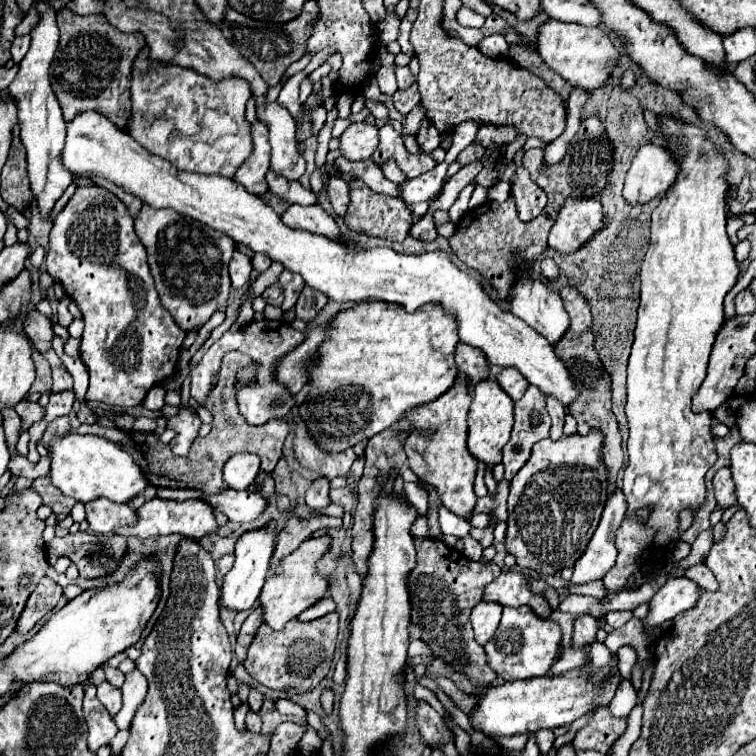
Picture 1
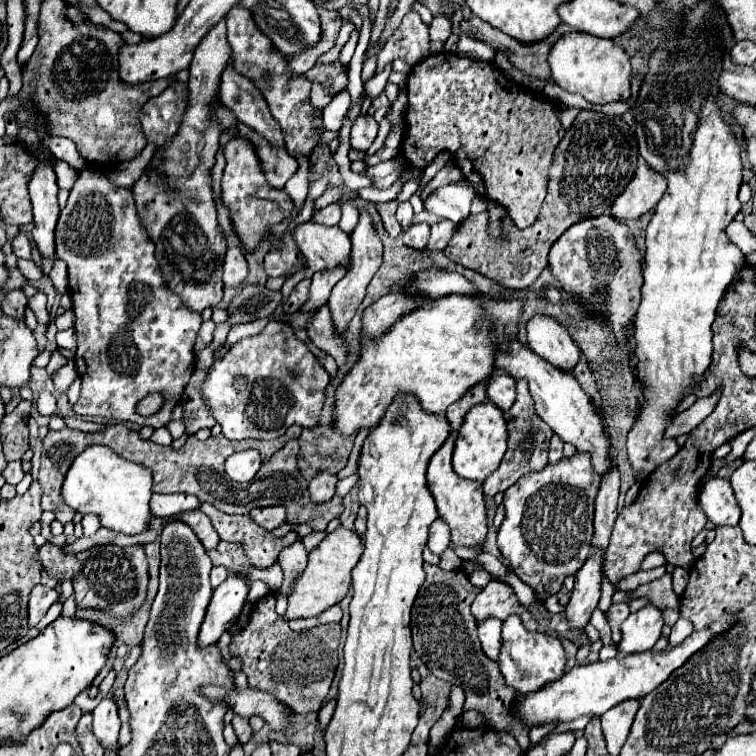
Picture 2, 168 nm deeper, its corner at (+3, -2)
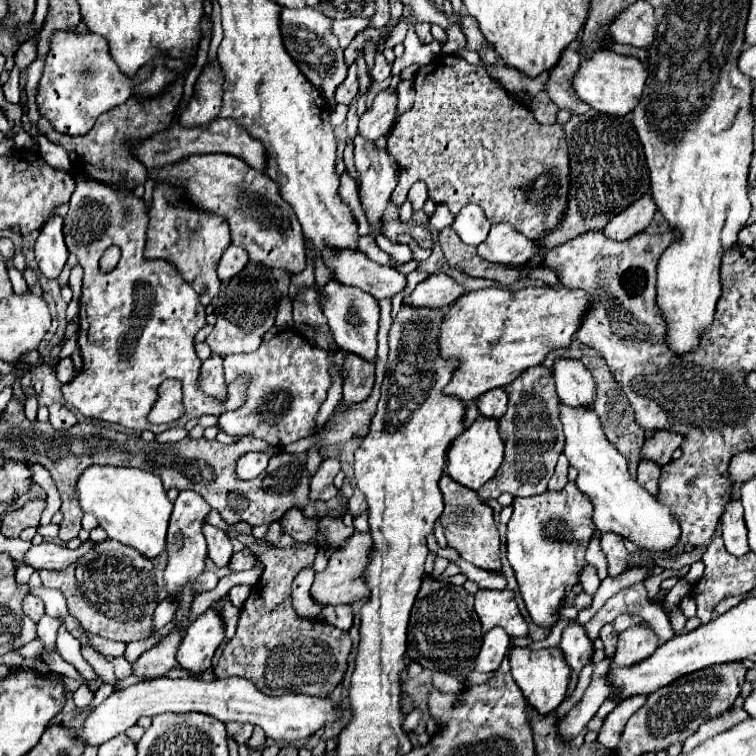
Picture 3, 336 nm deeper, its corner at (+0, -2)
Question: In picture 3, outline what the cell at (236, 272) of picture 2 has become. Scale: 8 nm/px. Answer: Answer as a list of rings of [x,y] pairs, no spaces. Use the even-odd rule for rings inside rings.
[[[230,245],[218,263],[220,281],[228,283],[228,279],[232,279],[232,275],[238,275],[246,267],[246,263],[248,263],[248,253],[242,247]]]

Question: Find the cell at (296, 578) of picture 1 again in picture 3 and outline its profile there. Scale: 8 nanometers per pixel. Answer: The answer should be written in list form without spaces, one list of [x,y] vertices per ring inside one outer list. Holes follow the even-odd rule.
[[[354,531],[354,535],[348,537],[342,547],[332,551],[326,569],[322,573],[316,573],[314,585],[310,589],[312,599],[318,605],[342,605],[342,603],[354,603],[358,599],[366,599],[370,595],[370,589],[366,587],[366,583],[362,579],[362,571],[364,571],[370,547],[372,547],[370,533]]]

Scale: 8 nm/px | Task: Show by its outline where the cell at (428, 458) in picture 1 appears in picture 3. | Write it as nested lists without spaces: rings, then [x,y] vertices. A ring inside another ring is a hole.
[[[450,475],[440,477],[440,491],[444,495],[446,509],[440,517],[440,523],[444,527],[448,545],[460,551],[462,559],[470,561],[476,567],[488,569],[488,571],[500,571],[500,537],[498,529],[494,525],[492,507],[488,507],[484,501],[480,501],[478,493],[456,483]]]

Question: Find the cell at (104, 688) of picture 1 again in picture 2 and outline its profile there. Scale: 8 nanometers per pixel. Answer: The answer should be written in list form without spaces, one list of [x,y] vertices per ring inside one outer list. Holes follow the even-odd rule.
[[[101,699],[97,709],[93,711],[93,733],[103,749],[119,751],[119,715],[117,705],[111,699]]]

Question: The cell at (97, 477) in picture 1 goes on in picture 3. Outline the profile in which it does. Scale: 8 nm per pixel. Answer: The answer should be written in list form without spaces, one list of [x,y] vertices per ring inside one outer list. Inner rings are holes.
[[[92,465],[80,475],[76,483],[76,495],[80,509],[84,513],[92,513],[98,519],[100,527],[106,529],[108,539],[130,545],[148,559],[164,551],[172,503],[168,501],[158,475],[150,475],[138,467]]]

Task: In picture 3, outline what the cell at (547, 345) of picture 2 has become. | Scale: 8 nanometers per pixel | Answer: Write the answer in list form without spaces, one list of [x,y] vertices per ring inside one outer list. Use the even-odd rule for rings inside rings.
[[[560,357],[552,365],[552,377],[556,383],[556,391],[562,403],[580,407],[594,403],[594,379],[590,371],[578,359]]]

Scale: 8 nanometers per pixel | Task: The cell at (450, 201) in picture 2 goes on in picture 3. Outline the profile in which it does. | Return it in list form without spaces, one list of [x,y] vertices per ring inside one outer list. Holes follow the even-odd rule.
[[[468,205],[454,215],[452,229],[464,243],[480,245],[490,231],[490,221],[486,219],[484,211],[478,205]]]

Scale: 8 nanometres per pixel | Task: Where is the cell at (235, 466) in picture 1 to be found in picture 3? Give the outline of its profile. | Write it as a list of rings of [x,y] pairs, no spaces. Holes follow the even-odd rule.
[[[250,451],[250,453],[246,453],[246,455],[242,455],[238,459],[236,473],[238,473],[240,479],[254,479],[266,467],[268,467],[268,455],[266,453],[258,453],[258,451]]]

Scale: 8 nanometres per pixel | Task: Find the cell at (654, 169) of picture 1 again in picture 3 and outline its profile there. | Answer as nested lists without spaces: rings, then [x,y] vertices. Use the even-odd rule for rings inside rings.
[[[644,193],[644,197],[640,197],[636,203],[626,207],[620,215],[608,221],[608,227],[604,227],[604,233],[616,241],[630,239],[632,235],[644,231],[650,225],[654,213],[656,213],[656,203],[650,197],[650,193]]]

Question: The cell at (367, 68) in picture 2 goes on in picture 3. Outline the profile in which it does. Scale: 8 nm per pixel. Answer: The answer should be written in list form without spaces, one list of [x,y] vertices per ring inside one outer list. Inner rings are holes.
[[[348,140],[343,153],[345,169],[350,173],[351,177],[356,181],[356,168],[354,165],[354,146],[353,141]]]

